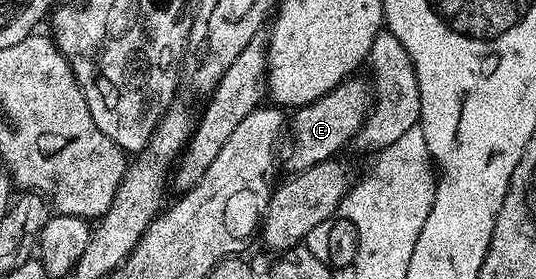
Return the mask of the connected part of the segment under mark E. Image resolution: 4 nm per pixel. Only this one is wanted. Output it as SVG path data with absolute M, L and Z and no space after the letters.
M354 75L345 78L343 83L339 83L331 91L327 91L327 95L323 95L319 99L315 99L309 105L302 105L296 110L297 113L291 117L291 133L293 129L293 146L289 149L289 165L290 170L300 171L315 167L315 163L323 163L324 161L334 160L338 156L337 153L345 144L356 136L361 129L361 124L365 122L371 108L371 85L368 80L365 81L361 75Z

